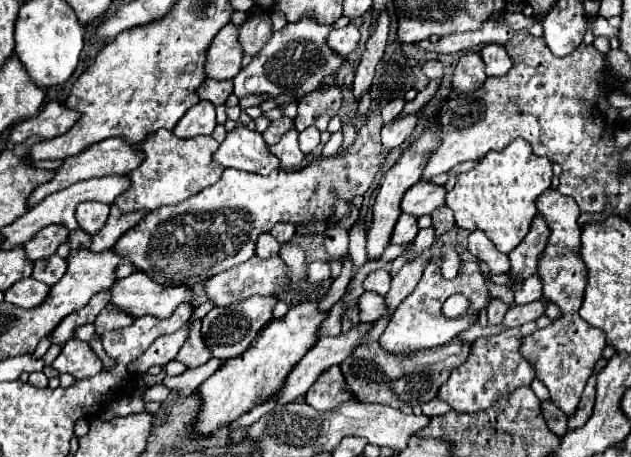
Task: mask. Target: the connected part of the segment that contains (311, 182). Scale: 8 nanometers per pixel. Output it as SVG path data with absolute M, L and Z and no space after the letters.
M376 108L348 148L330 158L320 156L302 170L274 170L270 176L260 176L226 168L220 182L200 190L186 202L152 210L128 230L112 250L164 286L192 288L198 282L206 282L208 278L250 260L258 236L270 232L274 224L286 222L294 224L298 230L310 228L312 224L326 222L334 216L336 200L352 202L354 196L364 196L390 152L380 142L380 128L382 114L380 108Z

